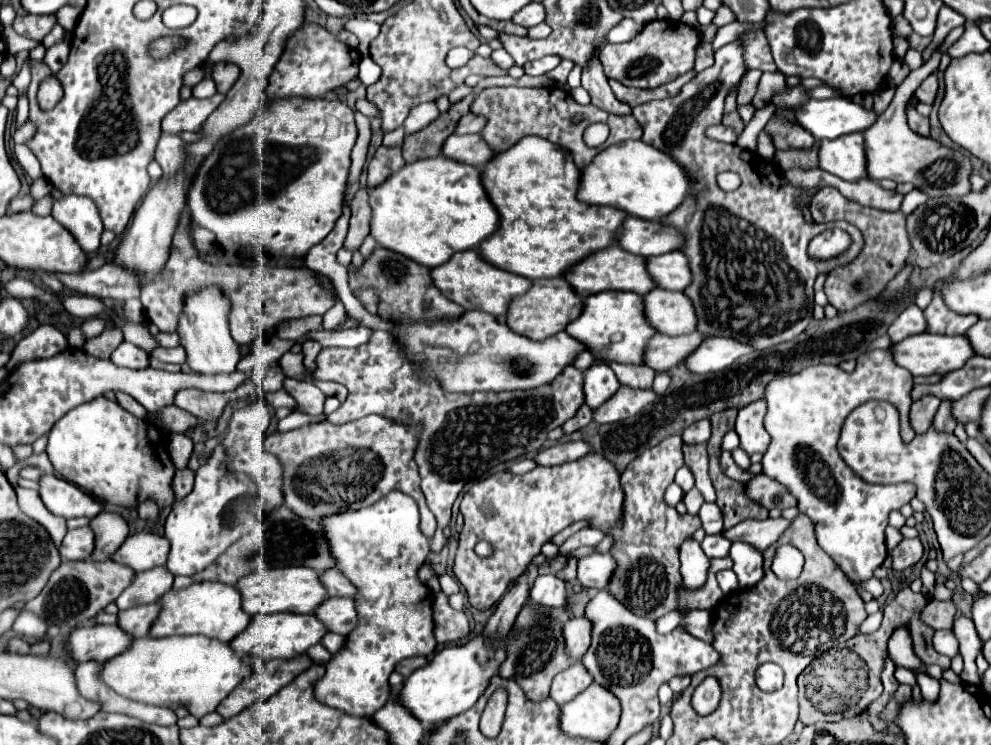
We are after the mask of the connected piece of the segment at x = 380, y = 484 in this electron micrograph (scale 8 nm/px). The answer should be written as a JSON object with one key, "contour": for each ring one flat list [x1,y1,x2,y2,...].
{"contour":[[373,414,343,426,333,426,331,422,319,422,319,424,307,424,289,432,273,432,265,438,265,450,273,452,273,456,277,456,277,460,283,466,283,502,293,512,297,512,297,516,321,520,337,512,371,506,391,490,399,490,403,494,409,494,417,502,420,529,431,540,437,529,437,520,429,510,429,506,425,504,425,496,419,486,421,478,415,462,415,450,417,450,419,438,421,438,421,428,417,428,417,424,415,426,397,424,395,420]]}

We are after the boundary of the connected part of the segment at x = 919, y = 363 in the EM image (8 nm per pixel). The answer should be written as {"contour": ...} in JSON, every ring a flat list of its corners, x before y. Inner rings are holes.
{"contour":[[921,332,921,334,909,336,903,342,895,344,893,354,895,354,895,362,899,366,907,368,913,376,931,376,931,374,945,374,945,372,963,368,965,362,975,352,973,352,973,346,969,344,967,336,941,336,941,334]]}

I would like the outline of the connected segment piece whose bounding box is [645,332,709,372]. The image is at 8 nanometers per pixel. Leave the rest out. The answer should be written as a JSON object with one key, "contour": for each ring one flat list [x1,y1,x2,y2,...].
{"contour":[[691,332,685,336,665,336,657,334,651,338,647,352,645,352,645,362,651,366,655,372,659,370,669,370,675,366,681,366,681,360,701,344,701,340,707,340,703,332]]}

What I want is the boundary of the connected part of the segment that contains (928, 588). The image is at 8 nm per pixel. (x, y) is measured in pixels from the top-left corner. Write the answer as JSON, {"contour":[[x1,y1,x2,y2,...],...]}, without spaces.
{"contour":[[923,566,923,574,921,574,921,580,923,580,923,588,921,588,921,594,925,598,933,598,933,590,935,590,935,576,927,570,927,566]]}

